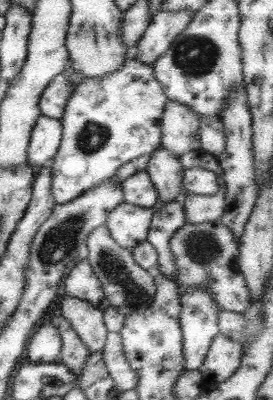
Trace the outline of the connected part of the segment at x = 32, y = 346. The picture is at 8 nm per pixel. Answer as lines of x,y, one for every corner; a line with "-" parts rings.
53,321
40,324
27,341
26,356
30,362
36,364
55,362
61,349
61,340

